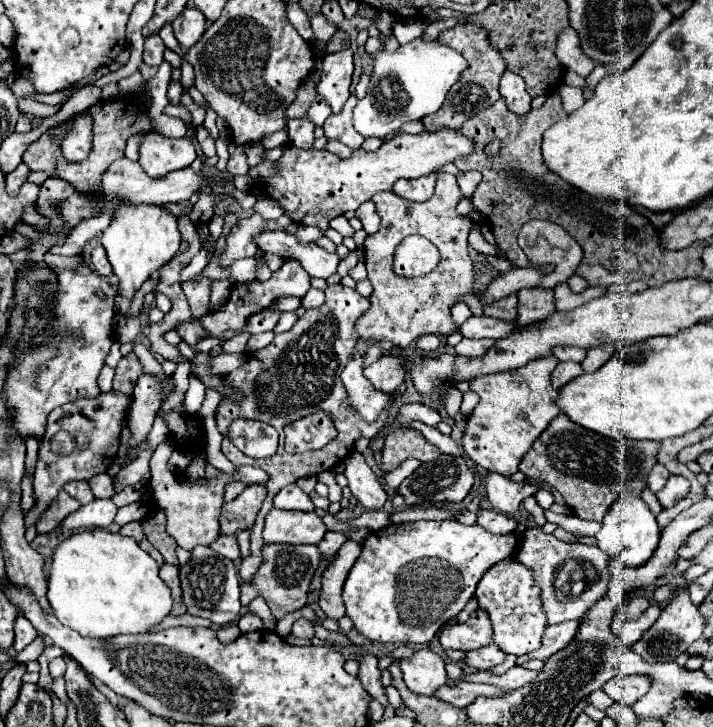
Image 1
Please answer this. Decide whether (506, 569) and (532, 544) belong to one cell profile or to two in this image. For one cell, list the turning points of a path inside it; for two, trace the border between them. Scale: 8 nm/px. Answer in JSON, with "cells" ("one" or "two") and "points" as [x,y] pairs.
{"cells":"two","points":[[514,557],[521,564],[529,566],[537,577],[538,583],[542,588],[543,608],[546,609],[547,620],[550,625]]}

